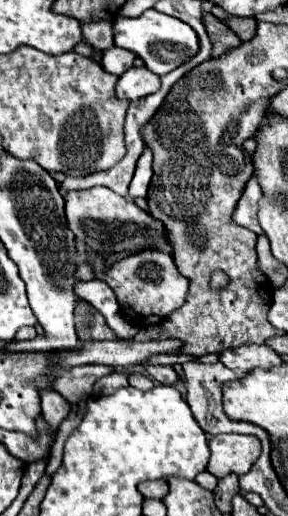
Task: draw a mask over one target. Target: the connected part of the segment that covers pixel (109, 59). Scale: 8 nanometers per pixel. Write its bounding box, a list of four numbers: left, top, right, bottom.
[101,47,135,75]

